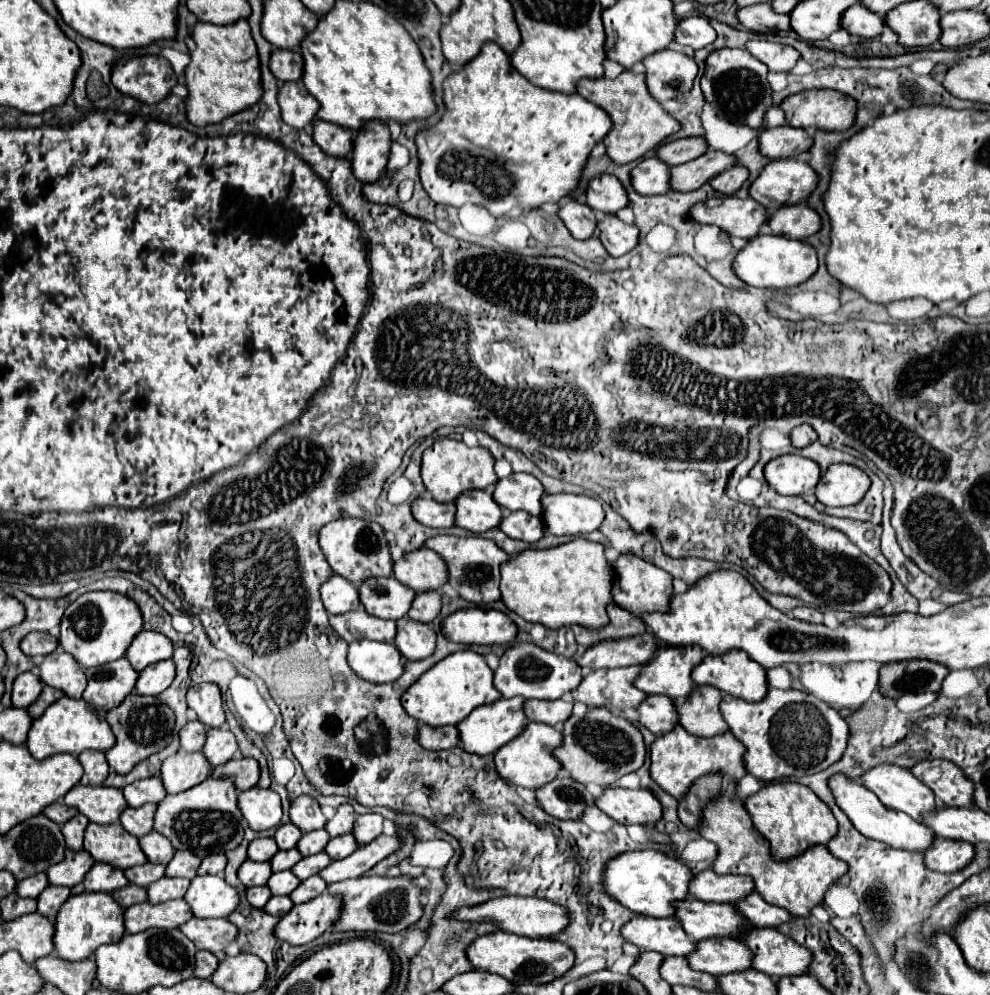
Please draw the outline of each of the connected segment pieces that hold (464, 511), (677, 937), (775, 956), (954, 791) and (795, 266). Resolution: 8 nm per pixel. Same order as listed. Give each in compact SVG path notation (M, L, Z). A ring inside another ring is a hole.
M468 490L460 494L456 508L456 526L476 534L498 528L504 518L502 506L498 506L492 494L486 490Z
M636 916L622 928L622 938L642 950L654 950L662 956L686 956L694 950L694 940L686 936L676 918Z
M756 928L756 934L744 938L752 950L752 968L772 978L806 974L812 954L776 928Z
M924 760L912 768L912 774L932 788L944 806L974 806L974 784L956 764L948 760Z
M760 234L738 252L734 260L734 270L740 280L756 288L774 288L786 290L794 288L806 280L810 280L818 270L818 256L816 250L802 240L790 240L776 234Z

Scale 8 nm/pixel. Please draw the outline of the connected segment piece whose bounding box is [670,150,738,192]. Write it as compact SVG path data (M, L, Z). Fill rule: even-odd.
M708 150L700 158L672 168L672 174L670 174L672 190L678 190L678 192L696 190L702 184L716 178L716 174L722 174L724 170L732 168L736 162L738 160L734 154L726 154L720 150Z

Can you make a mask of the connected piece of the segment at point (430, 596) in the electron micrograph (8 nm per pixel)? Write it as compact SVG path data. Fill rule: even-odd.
M422 592L416 594L408 616L416 622L430 624L440 614L440 608L442 608L442 598L438 592Z

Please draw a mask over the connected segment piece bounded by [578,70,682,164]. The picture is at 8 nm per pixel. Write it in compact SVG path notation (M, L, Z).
M626 70L614 80L608 78L582 80L578 84L578 94L588 102L600 106L606 114L610 114L614 126L606 134L604 144L606 144L606 154L618 164L630 164L642 158L646 152L654 150L660 142L664 142L668 136L676 134L682 128L682 124L650 96L644 74L634 74Z

